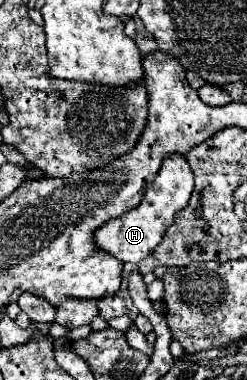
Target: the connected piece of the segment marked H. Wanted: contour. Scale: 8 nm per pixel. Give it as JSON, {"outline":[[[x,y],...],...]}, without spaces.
{"outline":[[[179,154],[169,156],[163,162],[151,188],[145,192],[141,204],[135,210],[125,212],[121,218],[105,222],[95,232],[97,246],[101,246],[105,252],[111,252],[121,262],[135,262],[135,264],[141,262],[143,258],[153,254],[157,244],[163,240],[167,228],[173,224],[175,214],[189,204],[191,194],[193,194],[193,172],[189,170],[185,156],[179,156]]]}

